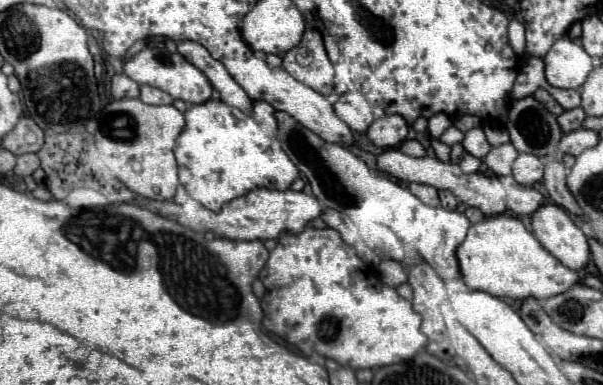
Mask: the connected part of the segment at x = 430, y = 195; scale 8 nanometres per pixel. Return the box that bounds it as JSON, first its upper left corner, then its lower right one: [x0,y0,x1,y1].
[409,183,439,205]

